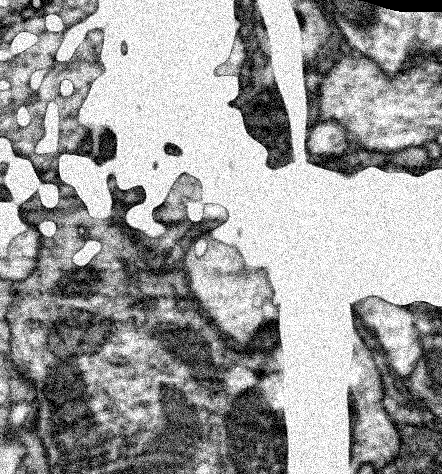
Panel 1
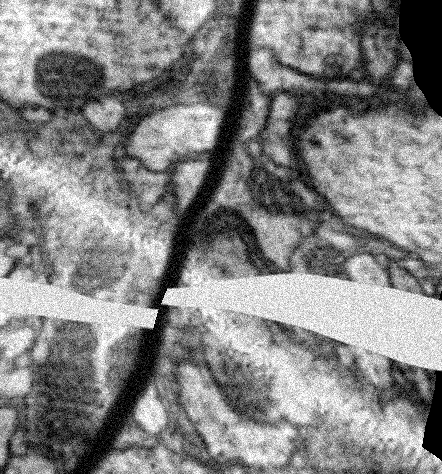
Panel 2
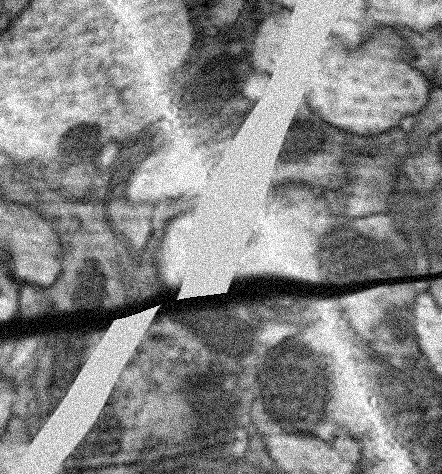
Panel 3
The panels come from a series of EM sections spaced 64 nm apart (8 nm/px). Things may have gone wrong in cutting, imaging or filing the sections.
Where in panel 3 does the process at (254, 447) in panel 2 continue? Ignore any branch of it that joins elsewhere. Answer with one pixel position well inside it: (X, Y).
(330, 464)

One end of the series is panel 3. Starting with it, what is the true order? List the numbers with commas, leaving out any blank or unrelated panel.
3, 1, 2

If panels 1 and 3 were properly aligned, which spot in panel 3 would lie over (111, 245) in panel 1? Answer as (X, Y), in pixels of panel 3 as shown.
(101, 244)

